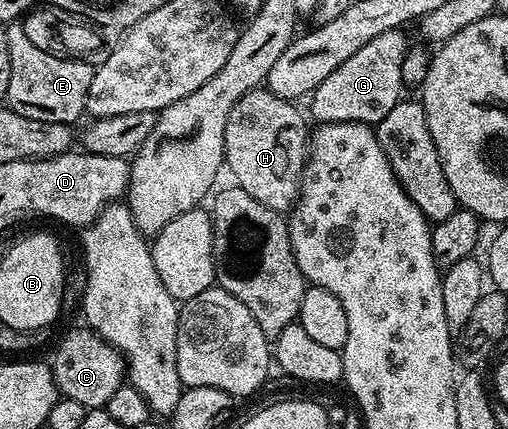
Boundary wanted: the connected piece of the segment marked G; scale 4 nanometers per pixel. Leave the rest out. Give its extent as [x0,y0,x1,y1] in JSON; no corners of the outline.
[310,29,409,126]

